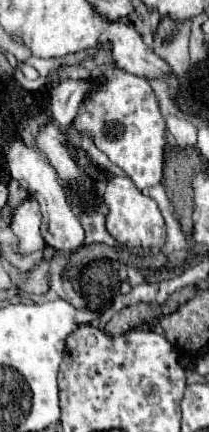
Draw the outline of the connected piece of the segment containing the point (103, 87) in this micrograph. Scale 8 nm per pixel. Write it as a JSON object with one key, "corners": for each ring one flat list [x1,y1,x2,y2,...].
{"corners":[[110,47,96,49,78,65,62,65,50,73,50,85,60,85,66,79,90,81,92,93,82,103,82,111,74,119,74,129,78,133,90,135,94,145,108,155,108,159,118,165,138,189,158,185,162,181,164,169,164,149,166,149,166,119,160,111,158,97,146,79,126,73,114,65]]}

